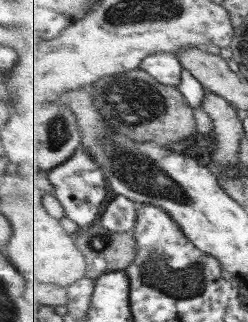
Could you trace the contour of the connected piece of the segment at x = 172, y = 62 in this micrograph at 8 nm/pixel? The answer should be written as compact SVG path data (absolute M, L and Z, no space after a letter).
M159 52L146 57L140 65L149 75L165 85L180 85L185 68L177 54Z

